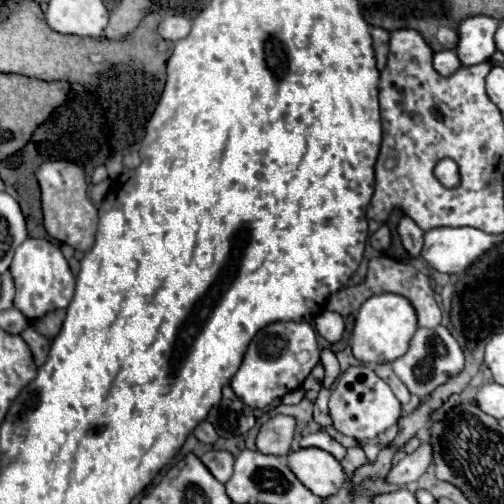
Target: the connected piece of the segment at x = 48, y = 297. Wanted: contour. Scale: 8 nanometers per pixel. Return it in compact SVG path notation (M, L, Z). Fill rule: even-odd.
M26 238L14 254L10 274L16 286L14 308L18 308L30 322L44 318L48 312L66 308L74 294L74 274L68 268L60 246L44 238Z

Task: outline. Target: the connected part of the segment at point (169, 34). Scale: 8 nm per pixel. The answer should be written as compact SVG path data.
M166 16L166 18L158 24L158 34L160 34L164 40L176 42L176 40L188 36L190 26L192 26L190 20L184 18L184 16Z

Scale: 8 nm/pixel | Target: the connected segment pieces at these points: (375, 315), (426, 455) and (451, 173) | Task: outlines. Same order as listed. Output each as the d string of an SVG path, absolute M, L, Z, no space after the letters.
M400 294L372 296L362 304L356 316L356 326L352 332L352 352L360 362L366 362L366 364L392 362L408 350L416 328L418 328L416 310L408 298Z
M424 442L420 444L412 454L406 454L404 460L400 460L388 474L388 480L394 484L410 484L416 482L426 468L432 464L432 444Z
M444 158L436 164L434 168L434 176L440 180L442 186L446 188L454 188L460 184L460 174L458 174L458 166L456 162L452 162L450 158Z

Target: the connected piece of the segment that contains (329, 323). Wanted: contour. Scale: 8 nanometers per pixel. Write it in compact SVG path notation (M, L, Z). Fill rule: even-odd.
M322 312L316 320L314 320L314 326L318 330L318 334L328 340L328 342L338 342L344 334L344 318L336 312Z

